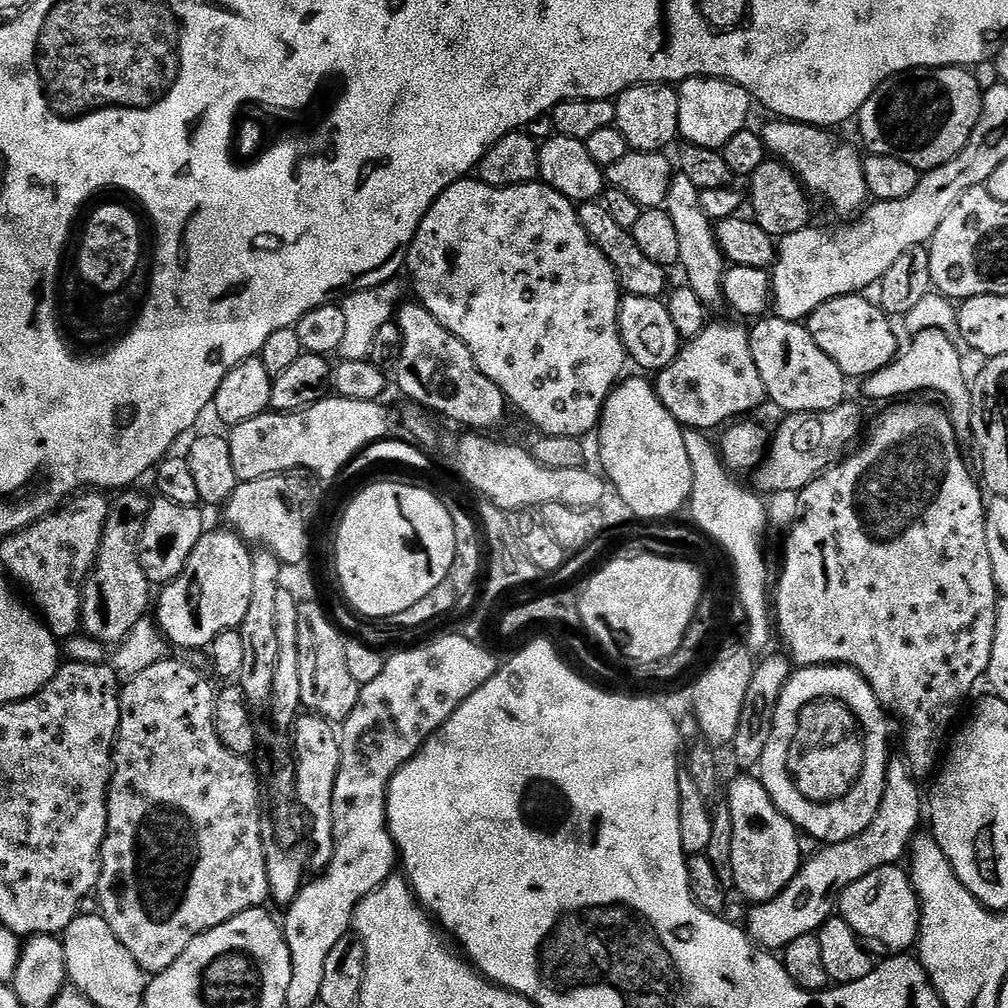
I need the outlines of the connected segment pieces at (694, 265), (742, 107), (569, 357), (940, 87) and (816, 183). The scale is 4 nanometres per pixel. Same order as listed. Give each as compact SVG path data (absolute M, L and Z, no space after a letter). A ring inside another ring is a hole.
M679 174L673 175L664 208L674 221L674 230L678 233L679 267L684 268L685 274L688 275L687 287L692 288L694 294L698 294L698 298L702 298L704 304L719 305L724 298L726 261L722 250L716 245L716 229L713 221L702 211L700 188L694 186L690 178Z
M695 76L683 80L678 85L679 139L694 146L723 150L726 142L734 138L734 134L749 127L748 115L752 108L754 109L752 97L734 82L719 80L713 76Z
M465 178L454 182L454 186L447 188L436 199L434 206L430 206L426 218L422 218L418 226L418 234L414 234L412 244L406 250L407 256L408 272L412 275L413 286L416 287L415 299L430 314L434 314L434 318L438 318L438 322L442 322L442 326L446 326L450 334L457 336L466 346L466 350L470 350L470 354L474 354L478 370L482 370L482 374L486 374L486 378L490 378L490 382L494 382L494 386L502 390L504 399L537 428L537 433L545 436L584 438L591 428L593 431L599 425L600 411L608 401L608 395L625 375L626 353L620 337L622 289L614 266L586 234L577 205L573 201L567 200L565 196L558 194L558 190L543 182L495 188L483 184L478 178Z
M967 67L929 68L917 71L907 78L887 80L862 106L858 117L860 136L864 139L867 151L874 156L902 158L910 162L920 173L929 172L938 166L946 166L970 142L970 134L980 117L984 97L978 82Z
M779 118L769 121L762 128L764 145L773 157L787 164L788 169L817 201L825 200L838 215L844 216L840 218L855 217L869 203L861 153L856 153L846 141L839 140L835 131L816 128L812 124L795 124L792 120Z

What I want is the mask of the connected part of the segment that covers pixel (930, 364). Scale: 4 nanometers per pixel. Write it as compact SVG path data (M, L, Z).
M928 329L913 335L910 348L904 351L882 370L865 377L862 381L862 392L870 400L878 400L881 404L908 398L918 392L932 392L942 396L949 404L947 409L955 438L961 444L971 443L973 424L973 398L971 387L962 376L962 355L952 340L944 332Z

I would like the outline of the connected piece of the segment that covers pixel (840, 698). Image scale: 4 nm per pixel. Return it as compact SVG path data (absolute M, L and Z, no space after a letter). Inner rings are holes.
M819 664L813 668L797 667L778 698L778 706L774 710L774 722L770 730L770 742L766 742L766 751L763 752L758 765L758 779L766 786L770 798L776 803L776 809L791 824L795 824L800 832L810 834L824 846L841 844L858 834L862 834L862 830L866 830L870 826L870 822L874 822L882 802L890 759L890 753L888 753L888 720L890 721L890 716L885 705L881 704L879 698L868 685L868 680L862 678L860 672L856 672L852 668L845 668L842 664Z

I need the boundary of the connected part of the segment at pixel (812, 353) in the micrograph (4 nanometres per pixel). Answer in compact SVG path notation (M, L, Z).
M772 314L767 318L757 319L753 324L756 325L751 325L748 341L754 358L754 366L758 366L758 374L766 386L769 401L773 405L776 403L781 408L781 413L825 412L834 410L839 404L845 403L844 383L846 383L846 377L844 371L836 365L834 358L830 358L830 354L823 352L818 346L818 342L814 342L814 338L808 333L808 329L803 323L795 320L783 320Z

